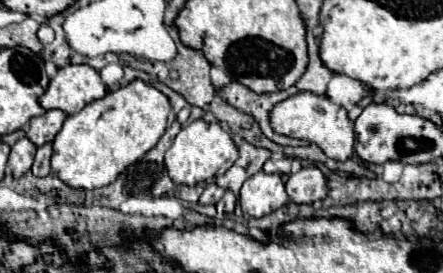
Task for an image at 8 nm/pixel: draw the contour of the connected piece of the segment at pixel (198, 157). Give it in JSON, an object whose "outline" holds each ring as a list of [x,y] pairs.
{"outline":[[[198,119],[182,127],[182,131],[176,135],[172,147],[166,151],[166,169],[176,185],[196,185],[226,173],[236,159],[238,147],[230,139],[230,135],[220,127],[220,123],[206,123],[204,119]]]}

